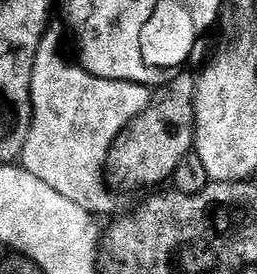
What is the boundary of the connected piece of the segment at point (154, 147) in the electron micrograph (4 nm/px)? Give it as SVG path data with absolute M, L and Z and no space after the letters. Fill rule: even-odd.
M186 71L178 72L170 76L166 85L160 86L152 94L149 106L147 106L124 131L118 135L113 150L109 152L108 172L117 181L126 181L129 185L153 185L156 181L168 182L173 172L183 163L185 157L194 152L193 132L195 131L195 91L197 82L194 74Z

